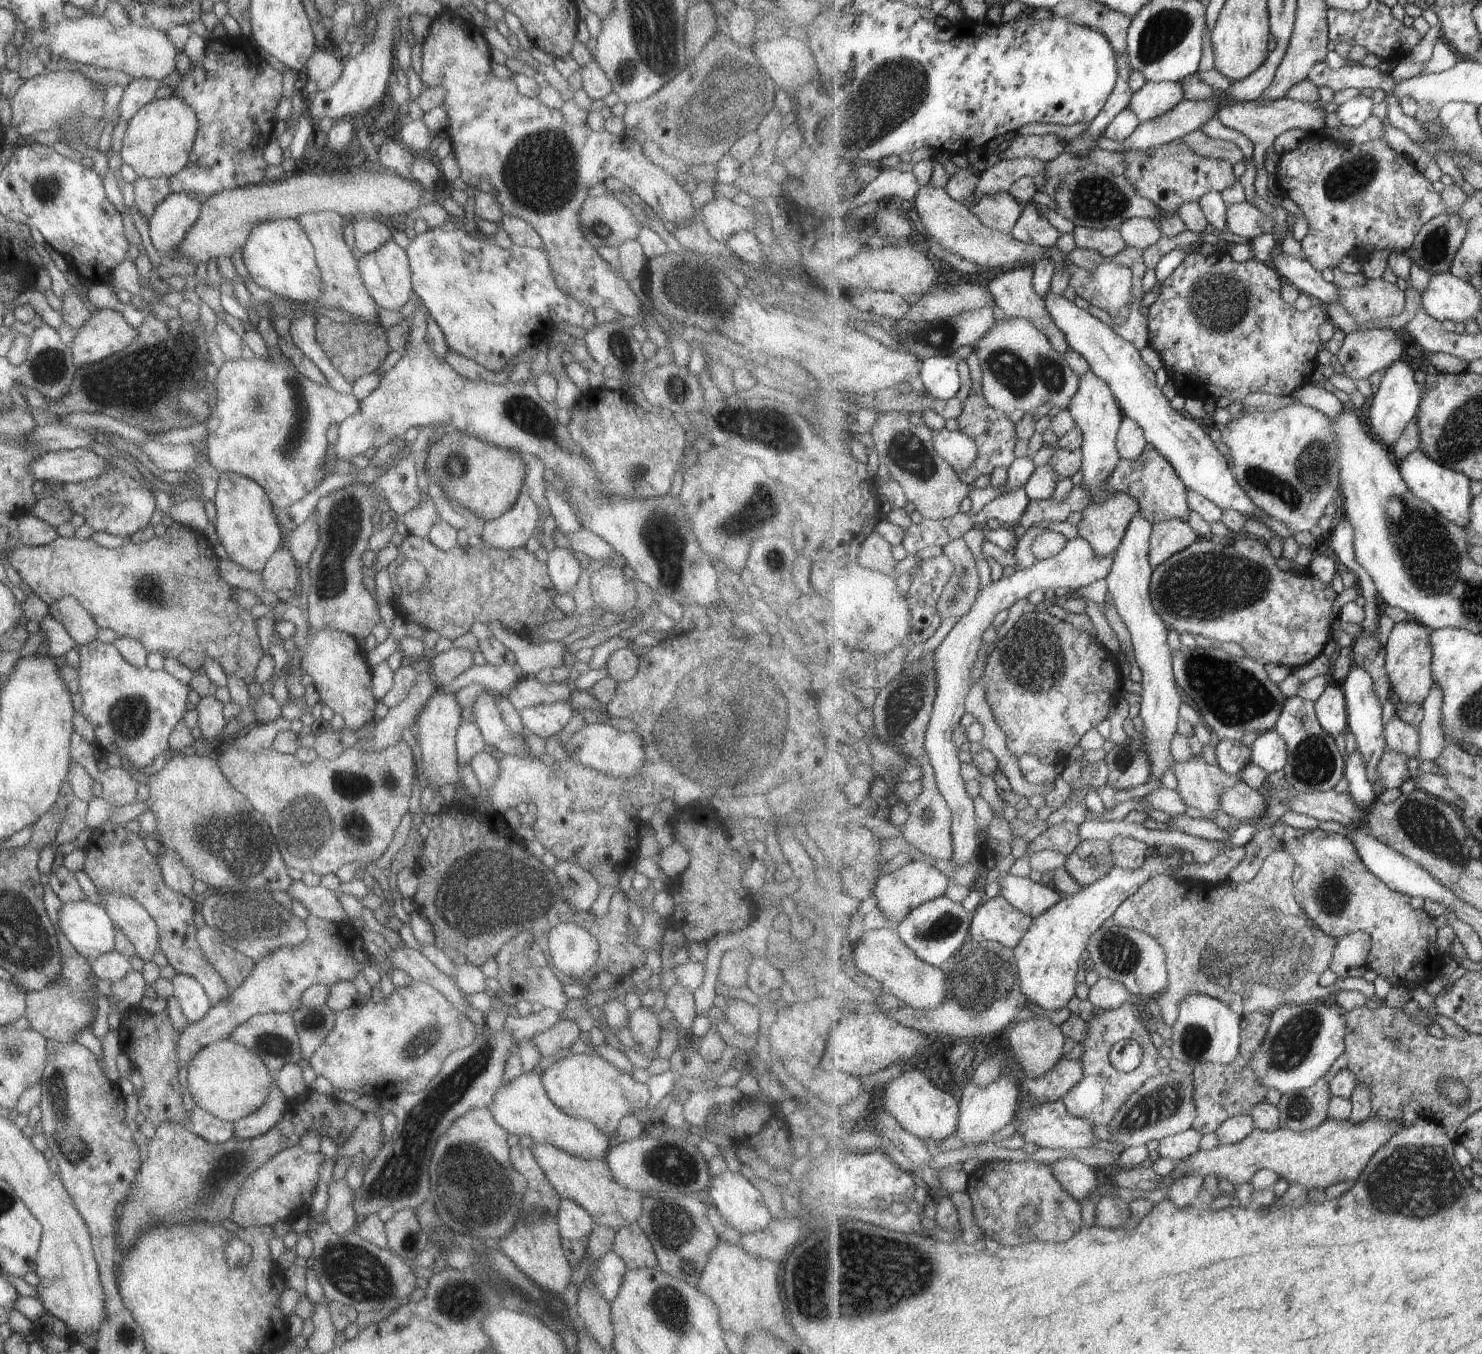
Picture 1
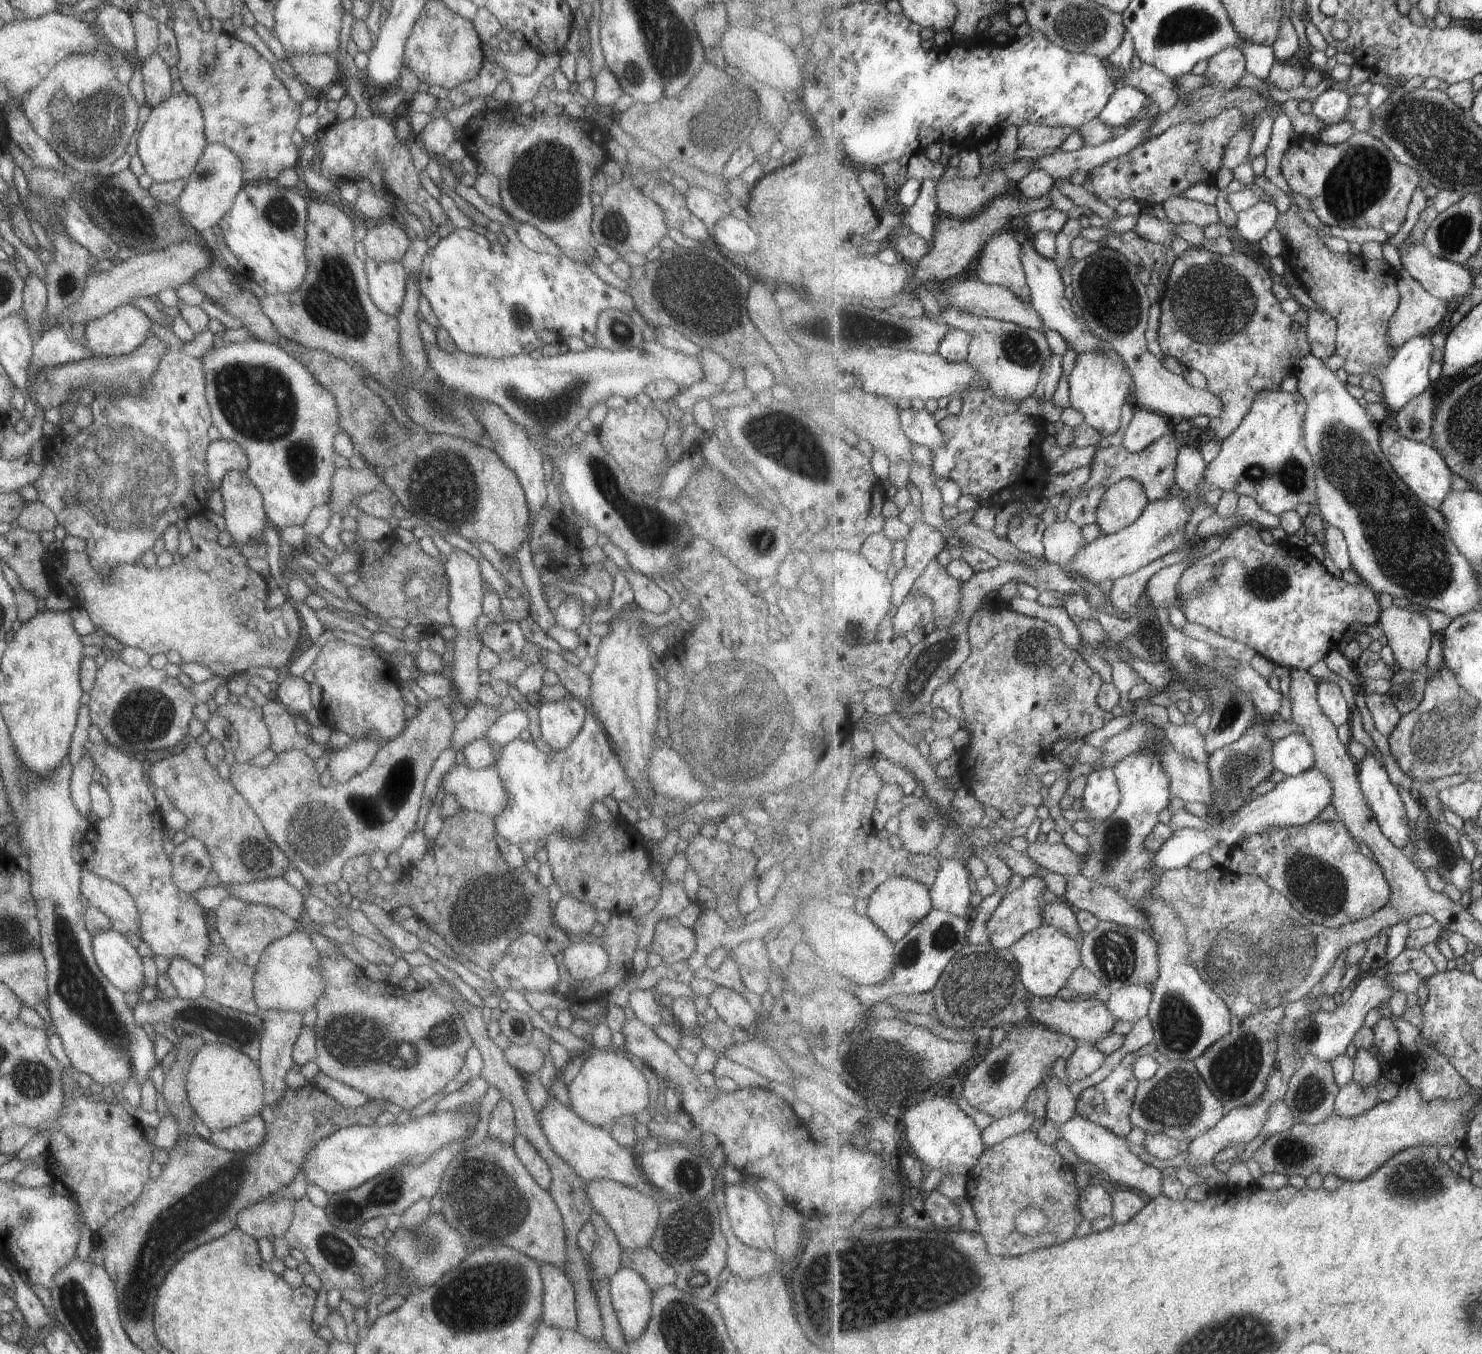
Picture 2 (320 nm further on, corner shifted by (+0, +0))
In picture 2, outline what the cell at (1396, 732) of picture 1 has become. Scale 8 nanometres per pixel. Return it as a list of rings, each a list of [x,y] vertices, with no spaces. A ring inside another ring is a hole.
[[[1366,694],[1366,704],[1371,712],[1376,729],[1389,738],[1399,726],[1403,714],[1395,706],[1391,696],[1381,694]]]

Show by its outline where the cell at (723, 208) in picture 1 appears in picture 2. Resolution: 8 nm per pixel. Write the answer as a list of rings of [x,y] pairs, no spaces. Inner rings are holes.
[[[688,187],[684,193],[687,210],[711,232],[713,224],[730,215],[732,209],[727,199],[697,187]]]

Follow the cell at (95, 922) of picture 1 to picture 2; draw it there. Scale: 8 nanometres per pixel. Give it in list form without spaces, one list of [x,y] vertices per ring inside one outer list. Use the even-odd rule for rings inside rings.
[[[110,928],[95,930],[90,935],[92,956],[103,977],[121,993],[129,990],[141,993],[144,987],[141,958],[125,936]]]

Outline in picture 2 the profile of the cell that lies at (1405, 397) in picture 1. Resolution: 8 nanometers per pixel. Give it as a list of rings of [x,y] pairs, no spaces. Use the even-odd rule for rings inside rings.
[[[1417,336],[1395,352],[1393,358],[1389,360],[1387,366],[1369,366],[1357,360],[1349,360],[1344,363],[1344,370],[1347,374],[1363,375],[1371,374],[1380,380],[1382,385],[1383,402],[1390,411],[1401,412],[1407,404],[1418,398],[1425,390],[1431,388],[1431,378],[1429,378],[1429,368],[1431,368],[1431,356],[1436,352],[1430,337]]]

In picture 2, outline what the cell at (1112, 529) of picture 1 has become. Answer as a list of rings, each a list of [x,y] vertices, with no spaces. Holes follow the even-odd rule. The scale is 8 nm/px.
[[[1125,479],[1105,492],[1097,510],[1097,524],[1103,535],[1120,532],[1138,522],[1149,504],[1143,484]]]

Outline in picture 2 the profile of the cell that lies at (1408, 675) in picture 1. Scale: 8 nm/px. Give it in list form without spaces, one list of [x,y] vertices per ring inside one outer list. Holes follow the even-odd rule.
[[[1391,606],[1382,611],[1380,622],[1400,669],[1411,672],[1422,669],[1429,661],[1435,636],[1427,616]]]

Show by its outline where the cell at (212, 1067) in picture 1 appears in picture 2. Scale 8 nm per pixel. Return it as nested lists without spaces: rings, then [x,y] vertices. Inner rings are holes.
[[[204,1043],[191,1058],[184,1090],[185,1098],[209,1131],[224,1130],[258,1115],[262,1109],[262,1081],[256,1062],[225,1044]]]

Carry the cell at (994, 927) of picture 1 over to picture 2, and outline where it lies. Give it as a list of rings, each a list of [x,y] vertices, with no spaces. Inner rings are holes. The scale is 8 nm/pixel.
[[[1031,876],[1024,879],[1019,888],[1011,889],[1010,893],[1003,898],[1003,902],[999,904],[999,907],[991,916],[991,920],[987,922],[991,945],[995,946],[995,949],[1010,949],[1021,938],[1043,925],[1045,921],[1043,906],[1046,904],[1043,900],[1045,890],[1048,890],[1045,880],[1040,876]]]

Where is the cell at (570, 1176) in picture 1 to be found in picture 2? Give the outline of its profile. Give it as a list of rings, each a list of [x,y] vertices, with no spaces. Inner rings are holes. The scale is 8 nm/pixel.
[[[605,1178],[584,1181],[583,1192],[587,1196],[587,1202],[591,1204],[592,1212],[599,1214],[599,1218],[611,1228],[622,1250],[634,1250],[649,1245],[655,1233],[658,1216],[658,1204],[653,1197],[641,1194],[631,1186],[623,1186]]]

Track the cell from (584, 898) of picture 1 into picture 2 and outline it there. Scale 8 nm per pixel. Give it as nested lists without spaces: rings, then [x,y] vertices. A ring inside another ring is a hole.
[[[561,894],[552,914],[553,924],[568,934],[588,934],[596,923],[591,904],[575,900],[571,894]]]

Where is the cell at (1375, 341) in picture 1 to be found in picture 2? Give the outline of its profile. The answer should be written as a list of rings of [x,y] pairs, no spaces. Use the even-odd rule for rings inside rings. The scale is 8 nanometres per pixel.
[[[1405,268],[1397,272],[1397,274],[1401,301],[1398,313],[1395,314],[1394,318],[1391,318],[1390,330],[1387,332],[1387,338],[1390,339],[1390,345],[1394,351],[1398,351],[1401,346],[1404,346],[1413,338],[1417,338],[1417,336],[1430,334],[1431,331],[1435,330],[1435,328],[1443,322],[1445,314],[1450,312],[1447,301],[1436,298],[1433,294],[1430,294]]]

